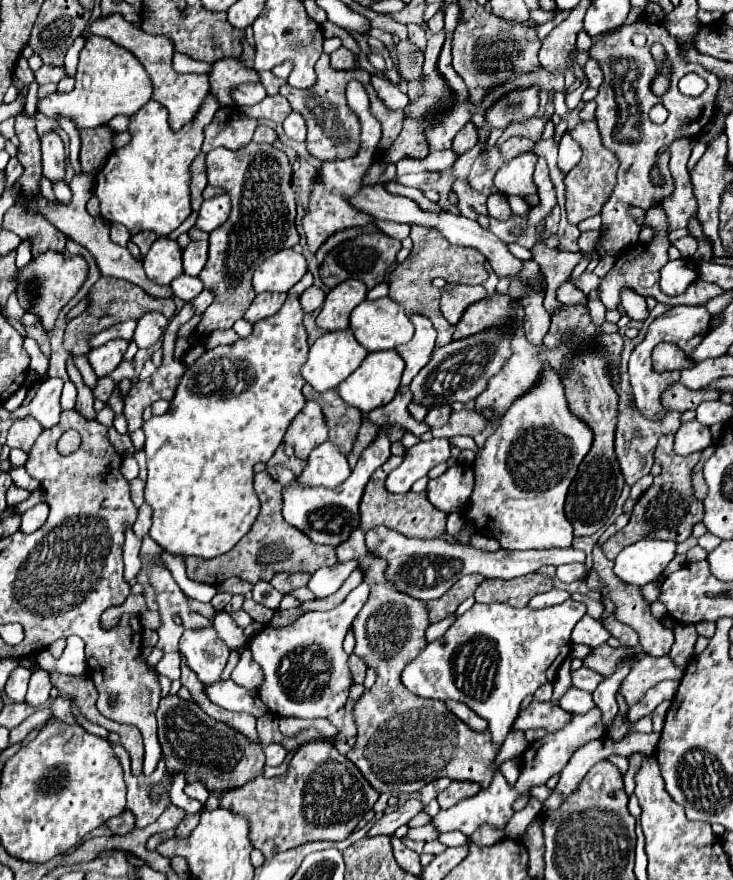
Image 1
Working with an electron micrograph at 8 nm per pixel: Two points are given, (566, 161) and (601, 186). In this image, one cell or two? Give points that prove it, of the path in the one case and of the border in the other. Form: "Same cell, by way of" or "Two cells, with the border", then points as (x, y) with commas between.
Two cells, with the border (566, 174), (568, 174), (580, 162), (580, 159), (583, 155), (582, 147), (580, 147), (580, 144), (572, 137), (572, 135), (570, 135), (570, 131)

